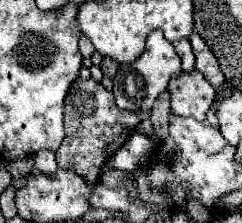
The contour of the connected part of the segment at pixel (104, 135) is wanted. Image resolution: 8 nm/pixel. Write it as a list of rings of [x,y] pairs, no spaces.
[[[77,79],[65,97],[65,139],[55,151],[61,169],[73,169],[85,181],[97,181],[101,167],[135,133],[141,119],[135,113],[117,109],[113,93],[95,79]]]

